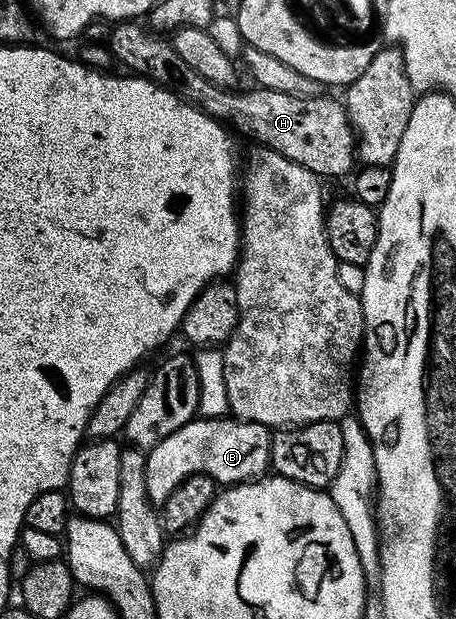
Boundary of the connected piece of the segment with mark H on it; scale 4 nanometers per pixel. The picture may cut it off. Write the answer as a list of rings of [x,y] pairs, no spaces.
[[[139,20],[116,21],[111,26],[110,36],[105,40],[114,61],[119,66],[123,65],[124,71],[151,79],[155,85],[165,87],[178,98],[198,106],[212,118],[230,124],[236,131],[248,130],[259,141],[256,143],[266,149],[276,150],[281,156],[301,164],[301,168],[309,168],[309,172],[319,175],[320,179],[339,178],[342,174],[352,173],[351,165],[357,162],[357,143],[347,117],[347,107],[340,99],[338,102],[335,98],[323,98],[322,93],[295,96],[289,92],[273,92],[262,88],[251,88],[248,94],[231,94],[235,92],[205,80],[205,76],[201,76],[192,66],[185,64],[181,56],[177,56],[166,37],[146,25],[143,27],[141,23]]]

